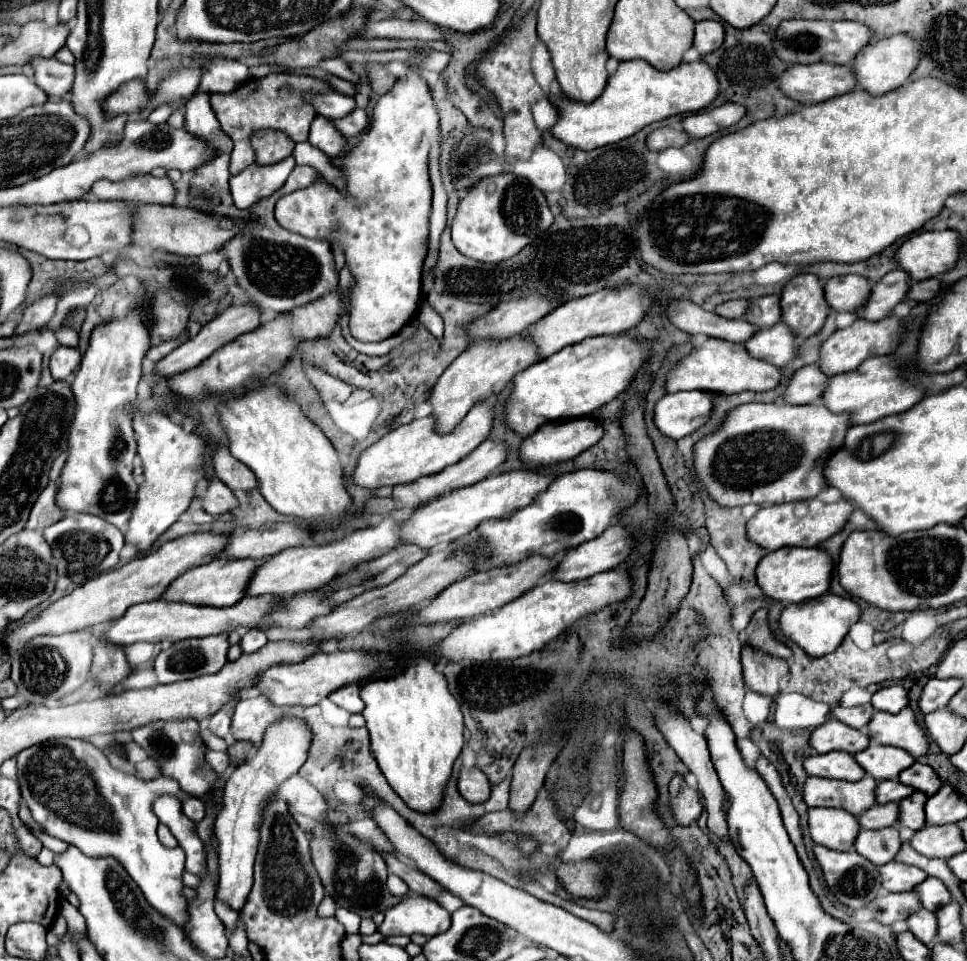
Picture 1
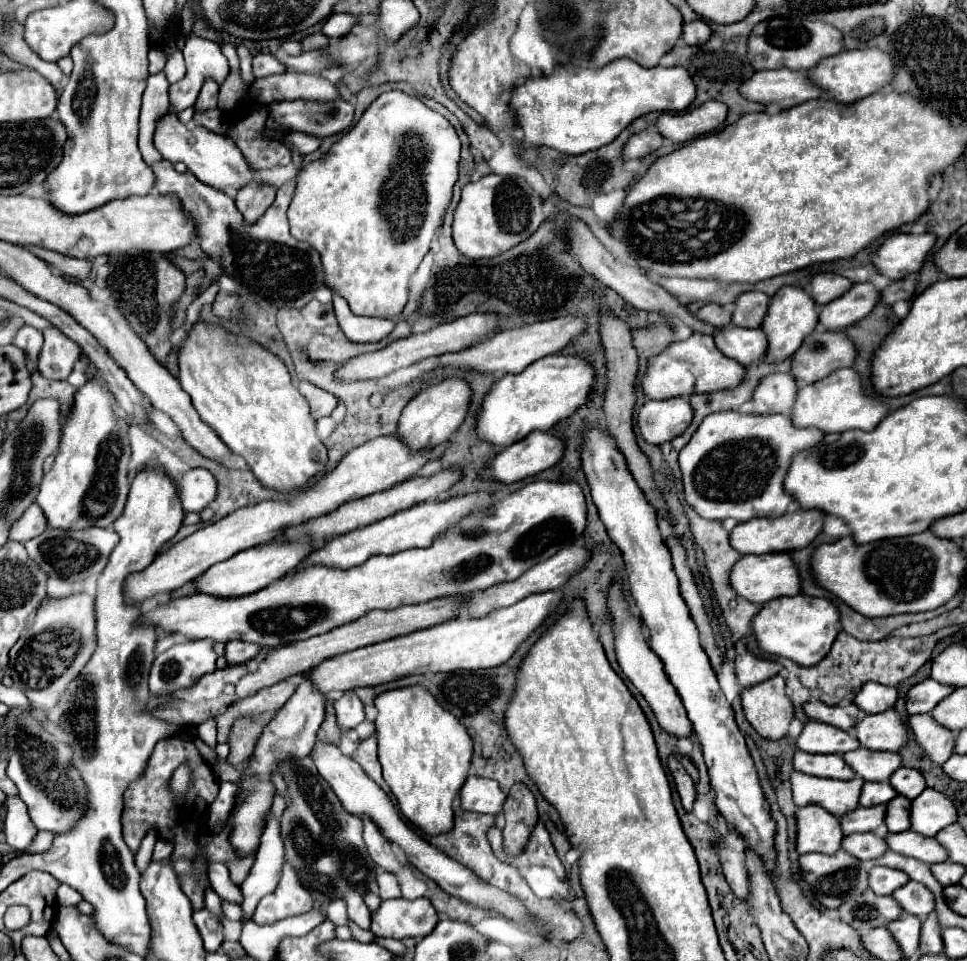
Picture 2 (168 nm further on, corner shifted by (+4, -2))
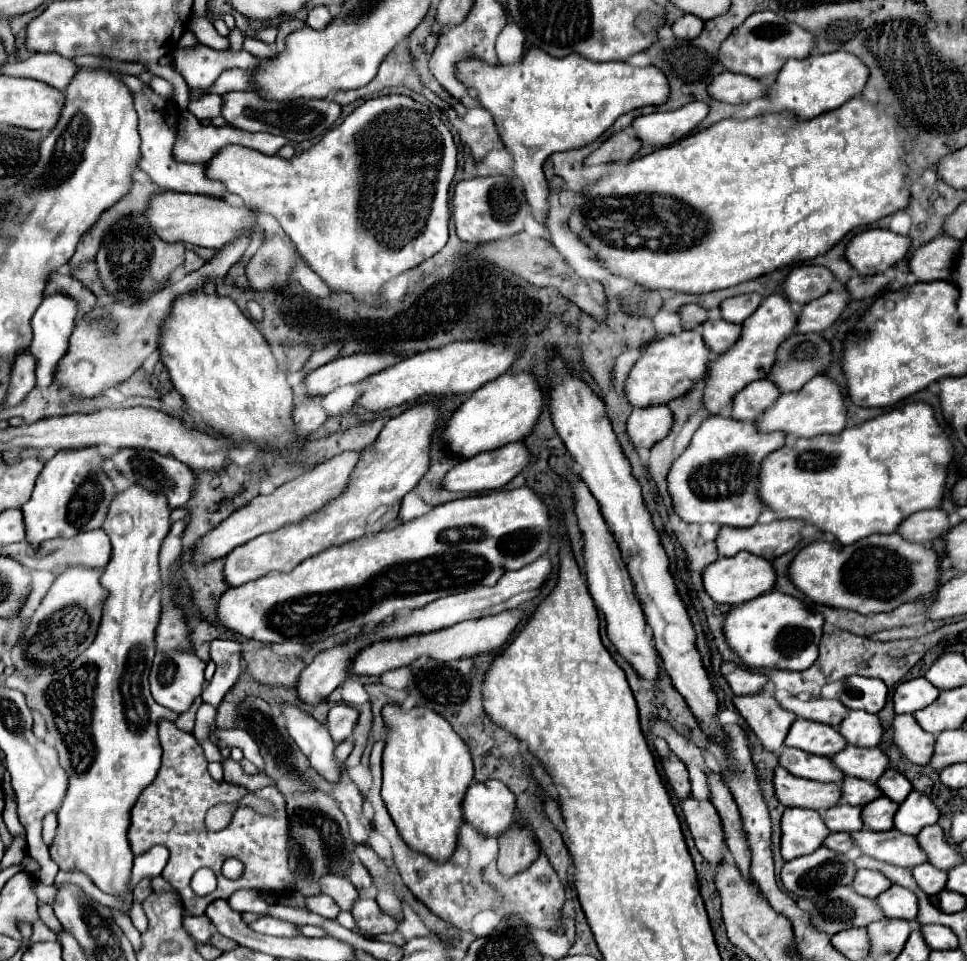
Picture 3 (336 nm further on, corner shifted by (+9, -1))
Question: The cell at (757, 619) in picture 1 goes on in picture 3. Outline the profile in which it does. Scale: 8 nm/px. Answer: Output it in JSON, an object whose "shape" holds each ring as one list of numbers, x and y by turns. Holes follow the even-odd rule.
{"shape":[[725,662,725,664,721,666,721,672,723,672,723,676,727,678,731,690,733,690,735,694,741,694,741,696,743,696,743,694,757,694,757,692,761,692,763,686,769,682,769,678,767,678,765,674,753,672,753,670,749,670,749,668,741,668,741,666,733,664,733,662]]}

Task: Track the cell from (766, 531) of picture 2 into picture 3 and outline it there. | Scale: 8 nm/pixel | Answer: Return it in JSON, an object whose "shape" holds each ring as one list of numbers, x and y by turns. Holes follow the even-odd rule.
{"shape":[[775,520,771,524,755,524,749,528,721,526,717,536,719,556,735,556,741,550,753,552,765,560,773,560,793,550,801,540,801,520]]}

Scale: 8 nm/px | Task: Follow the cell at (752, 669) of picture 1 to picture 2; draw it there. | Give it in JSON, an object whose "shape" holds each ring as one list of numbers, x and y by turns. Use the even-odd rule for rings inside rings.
{"shape":[[776,675,766,683,758,683,742,691,742,707,750,725,766,739,782,739,788,735,794,717,794,705,786,697,784,679]]}

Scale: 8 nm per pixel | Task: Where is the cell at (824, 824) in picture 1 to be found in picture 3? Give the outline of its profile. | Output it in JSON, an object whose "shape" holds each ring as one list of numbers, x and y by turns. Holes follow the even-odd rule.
{"shape":[[785,808,783,820,781,820,781,856,785,860,793,860,797,856,805,856,821,848,821,840,825,840,831,830,821,822,821,814,817,810,809,808]]}

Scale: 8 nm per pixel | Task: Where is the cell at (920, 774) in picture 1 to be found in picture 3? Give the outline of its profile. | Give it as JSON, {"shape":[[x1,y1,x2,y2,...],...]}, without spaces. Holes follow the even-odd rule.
{"shape":[[893,768,885,770,885,774,877,780,877,786,881,788,881,792,883,792,887,798,891,798,891,800,897,802,897,804,901,804,901,802,909,796,909,792,913,790,911,782,909,782,901,772,897,772,897,770,893,770]]}

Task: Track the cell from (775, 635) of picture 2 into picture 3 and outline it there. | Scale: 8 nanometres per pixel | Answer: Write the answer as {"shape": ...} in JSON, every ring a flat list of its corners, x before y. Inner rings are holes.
{"shape":[[773,590,761,594,761,598,735,606,729,612,723,628,729,646,741,656,747,666,805,670,817,660,823,624,825,618,821,616,821,612,809,608,805,602,789,594]]}

